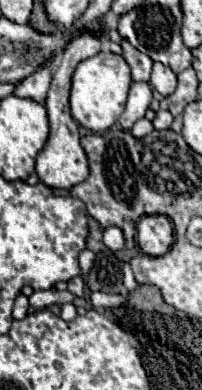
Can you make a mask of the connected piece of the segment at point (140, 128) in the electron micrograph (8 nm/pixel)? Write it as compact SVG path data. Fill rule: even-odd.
M140 119L132 129L130 129L130 133L136 137L136 139L142 139L142 137L146 137L148 133L152 133L154 131L154 127L152 127L152 123L148 121L148 119Z

